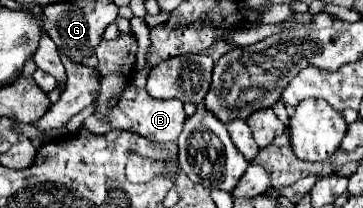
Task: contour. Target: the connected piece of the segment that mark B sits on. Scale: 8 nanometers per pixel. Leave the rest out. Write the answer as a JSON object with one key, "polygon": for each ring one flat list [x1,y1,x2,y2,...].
{"polygon":[[128,87,124,89,118,105,114,107,112,111,112,119,108,121,100,121,100,119,94,119,88,117,84,119,84,123,80,125,80,129,88,131,88,133,106,133,110,129,126,129,126,131,132,131,132,133,138,133,142,137,146,137,148,141,176,141,178,135,182,133,182,127,184,127,184,121,186,121,186,115,184,115,184,105,182,101,178,99,154,99,148,95,146,89,138,89,138,87]]}

